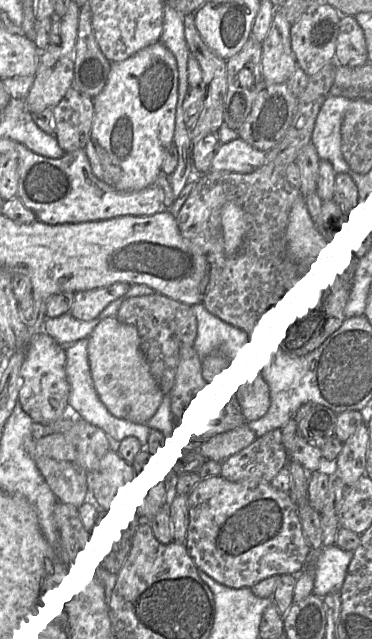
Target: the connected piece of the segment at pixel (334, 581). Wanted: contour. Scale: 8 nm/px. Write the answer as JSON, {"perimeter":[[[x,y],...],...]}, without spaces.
{"perimeter":[[[336,545],[312,550],[308,560],[313,563],[314,586],[312,593],[323,598],[330,592],[340,592],[354,551]]]}

